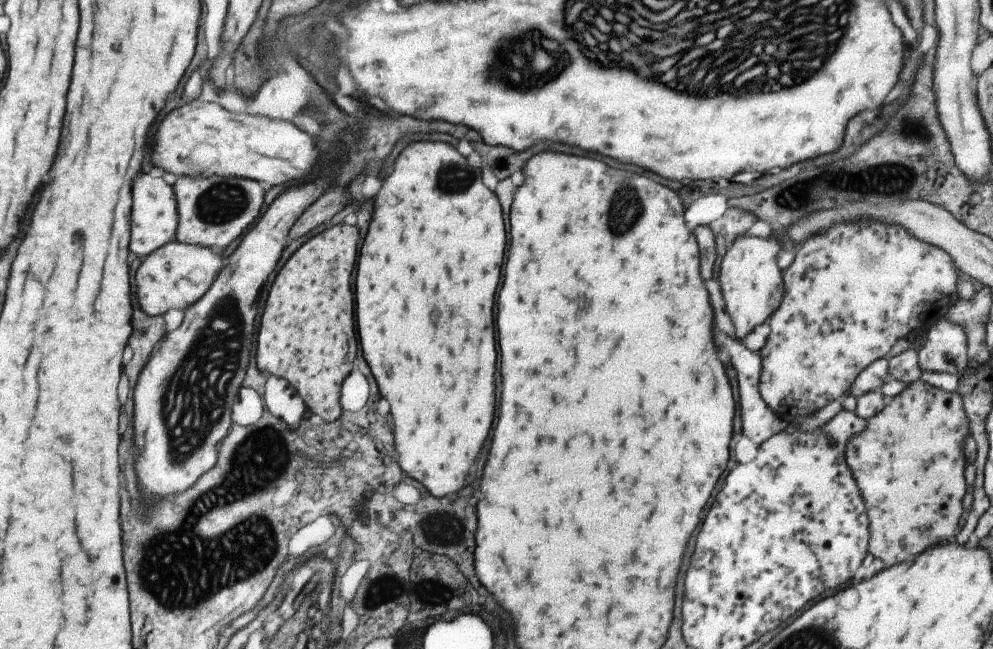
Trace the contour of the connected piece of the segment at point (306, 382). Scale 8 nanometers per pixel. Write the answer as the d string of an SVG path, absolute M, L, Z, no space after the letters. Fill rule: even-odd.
M342 222L311 236L297 248L277 272L265 298L265 304L255 340L256 369L277 378L283 378L301 398L305 414L321 416L325 422L333 422L343 411L339 404L341 380L349 374L357 352L353 330L353 294L349 288L349 276L357 254L357 228Z

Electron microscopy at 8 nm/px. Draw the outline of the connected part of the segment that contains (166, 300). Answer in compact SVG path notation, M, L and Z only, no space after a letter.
M175 240L165 243L145 257L133 276L137 304L147 316L161 316L171 308L183 310L205 294L223 264L225 259L222 258L221 251L184 245Z

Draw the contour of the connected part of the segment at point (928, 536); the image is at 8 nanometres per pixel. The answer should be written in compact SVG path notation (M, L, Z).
M919 378L907 383L889 405L868 418L863 432L846 442L844 459L865 505L868 520L867 552L885 562L885 568L913 558L923 548L934 547L953 536L962 513L961 498L968 491L963 475L966 467L963 447L968 434L968 418L961 397Z

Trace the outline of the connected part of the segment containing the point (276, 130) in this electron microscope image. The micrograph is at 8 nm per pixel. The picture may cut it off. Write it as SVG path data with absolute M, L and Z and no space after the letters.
M201 100L173 108L163 116L153 136L151 152L153 166L178 177L239 176L269 186L301 180L315 162L317 150L311 138L293 124L267 116L249 116L247 112L231 114L217 104Z

